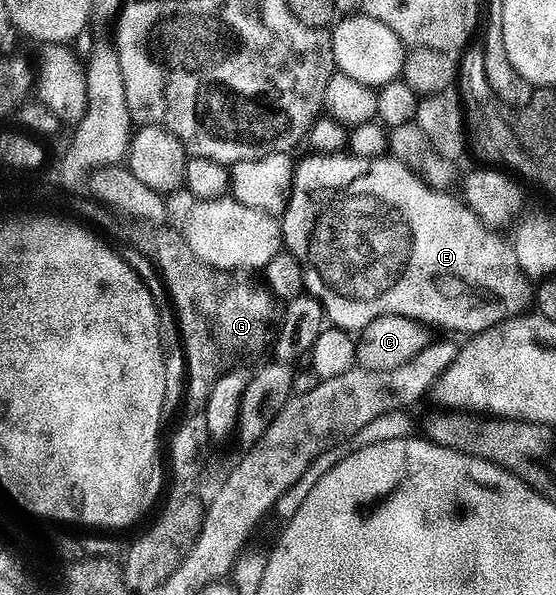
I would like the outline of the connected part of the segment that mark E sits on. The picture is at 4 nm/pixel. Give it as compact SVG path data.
M349 154L309 155L303 160L299 159L296 164L290 201L286 211L280 217L282 242L285 251L291 252L302 264L302 273L306 282L305 291L321 301L322 308L326 311L327 321L333 327L344 328L347 332L354 334L366 328L368 322L372 322L376 318L403 316L419 320L420 323L433 326L435 329L437 329L436 327L447 328L450 332L473 334L488 330L502 320L511 320L514 316L523 315L529 309L526 307L529 304L531 307L535 303L535 289L532 287L530 277L523 274L516 262L513 243L507 237L505 240L502 237L505 235L499 234L495 229L485 228L480 222L480 218L476 218L474 211L457 195L451 194L449 191L438 192L435 188L429 188L408 165L400 163L389 154L376 158L360 158Z

